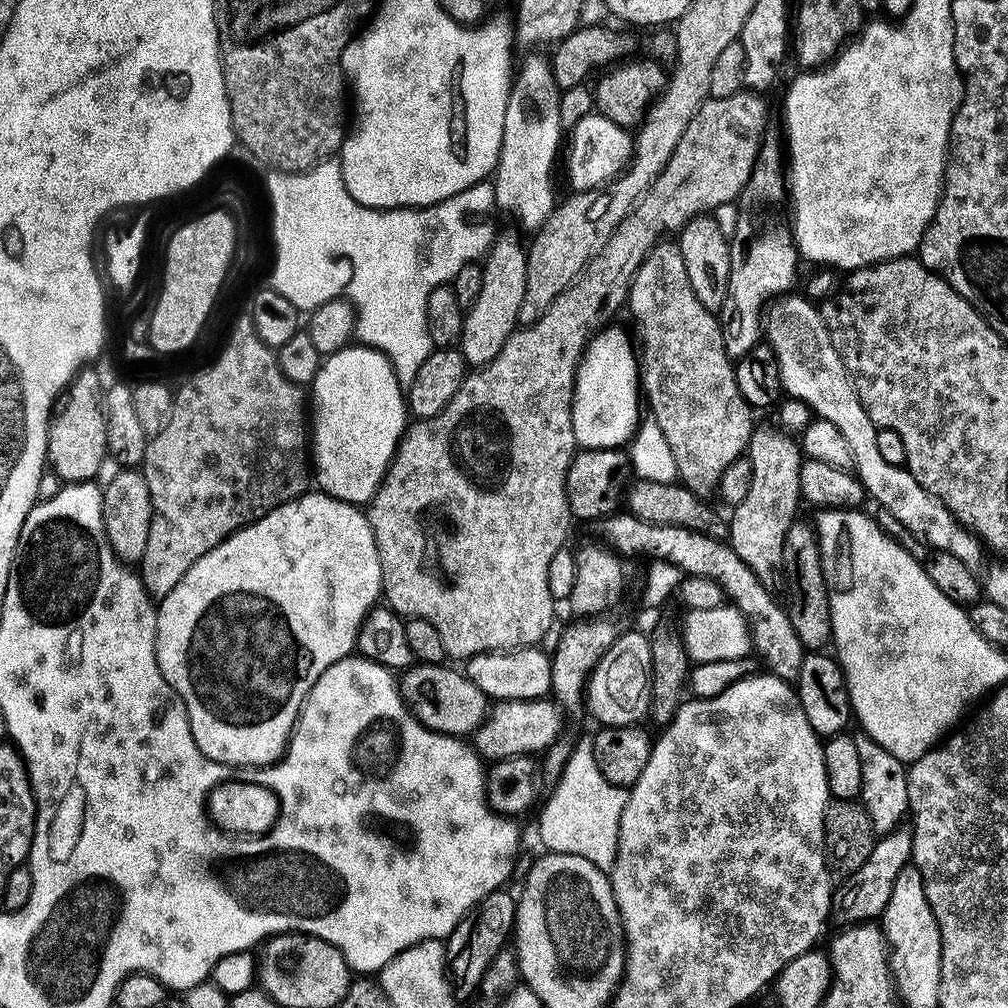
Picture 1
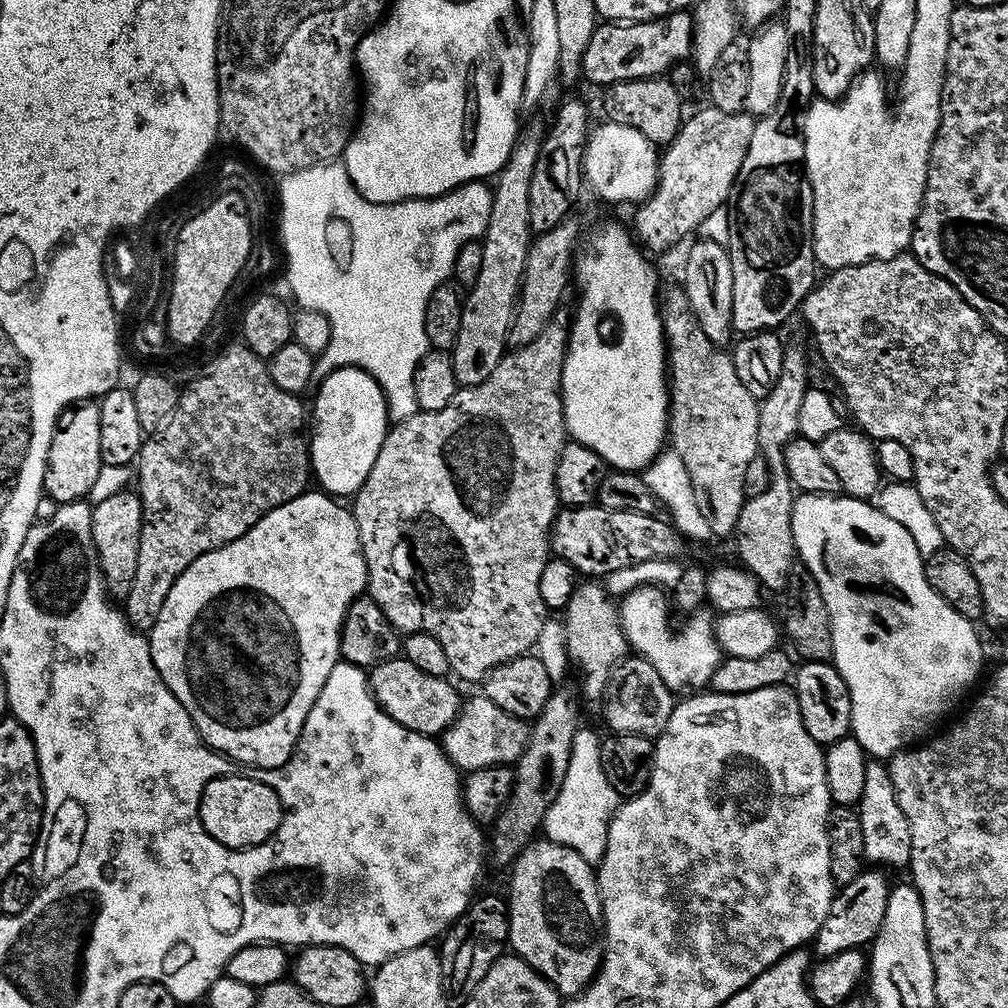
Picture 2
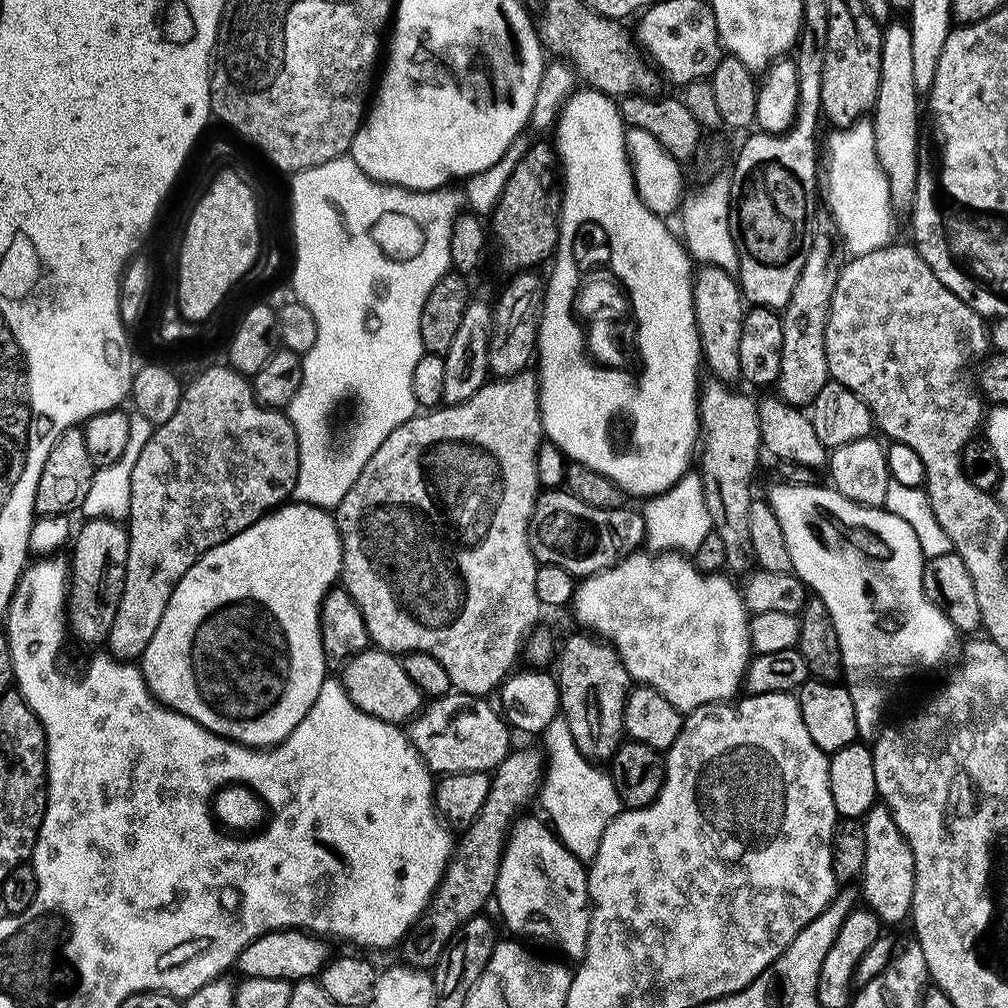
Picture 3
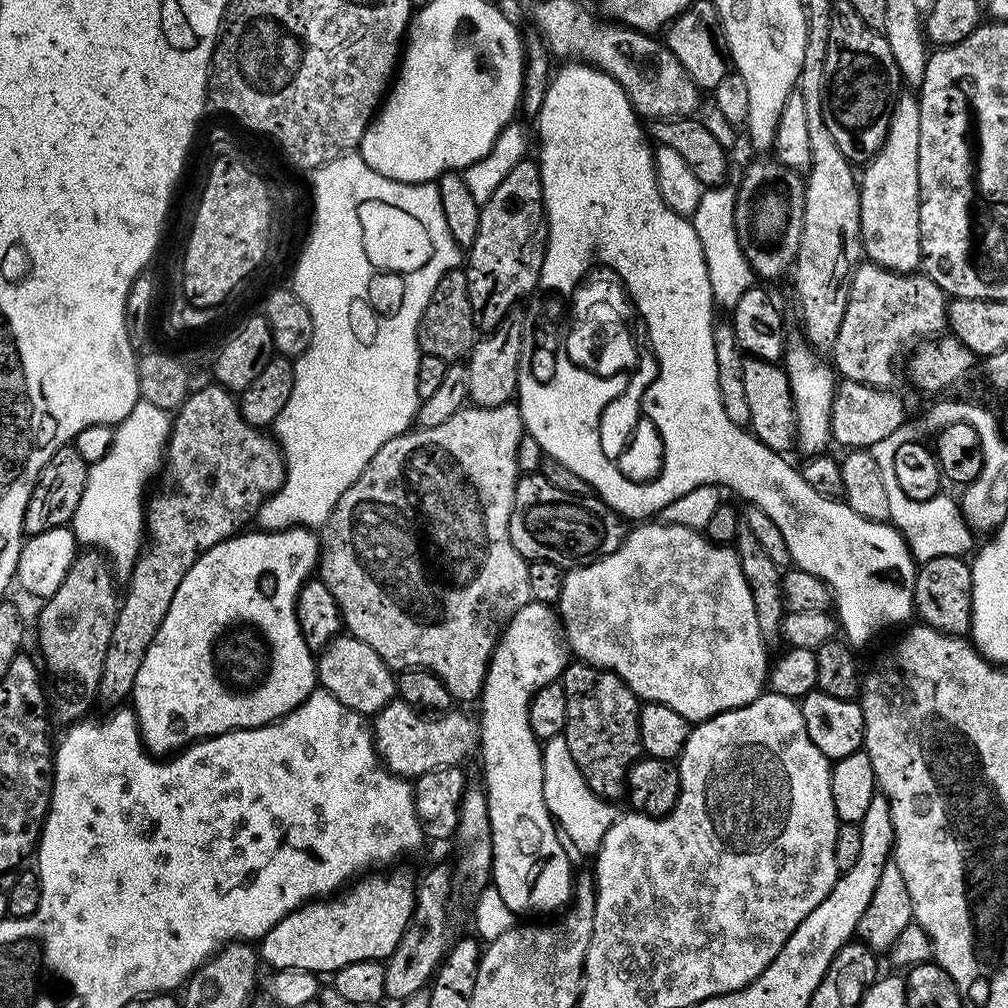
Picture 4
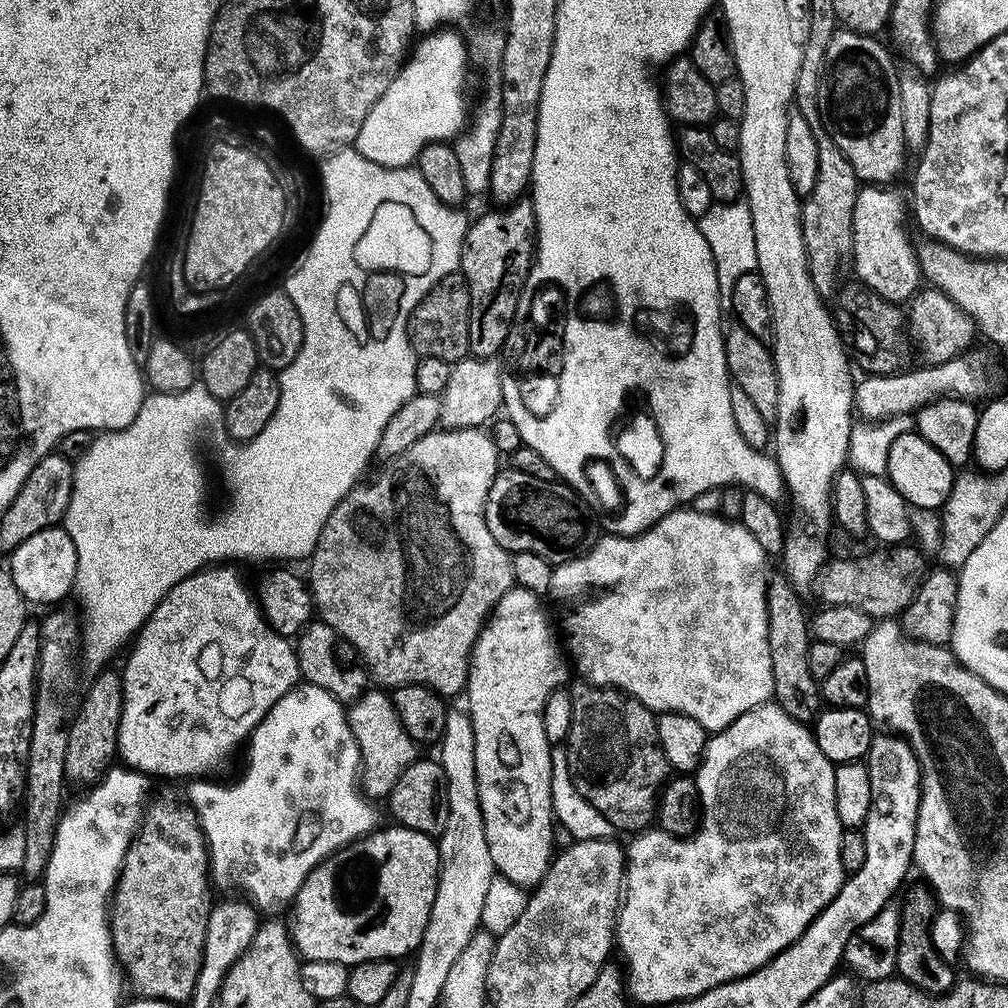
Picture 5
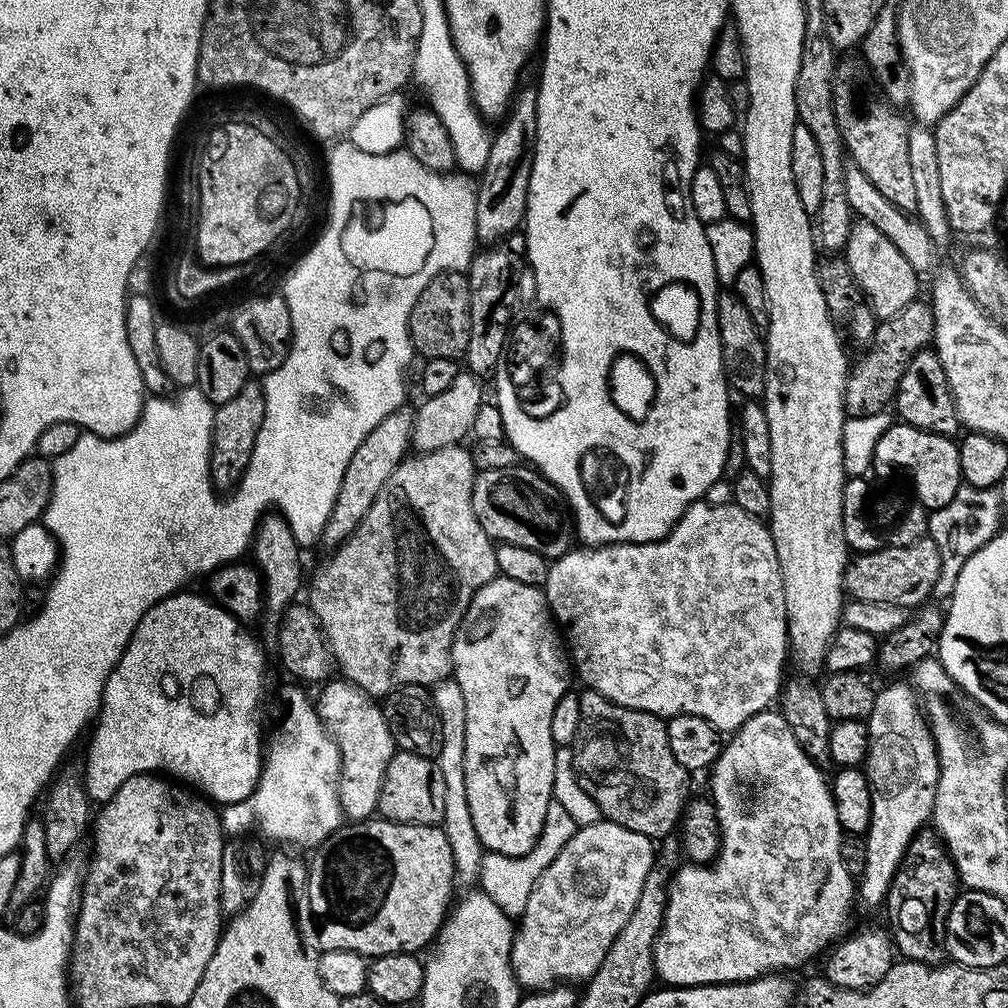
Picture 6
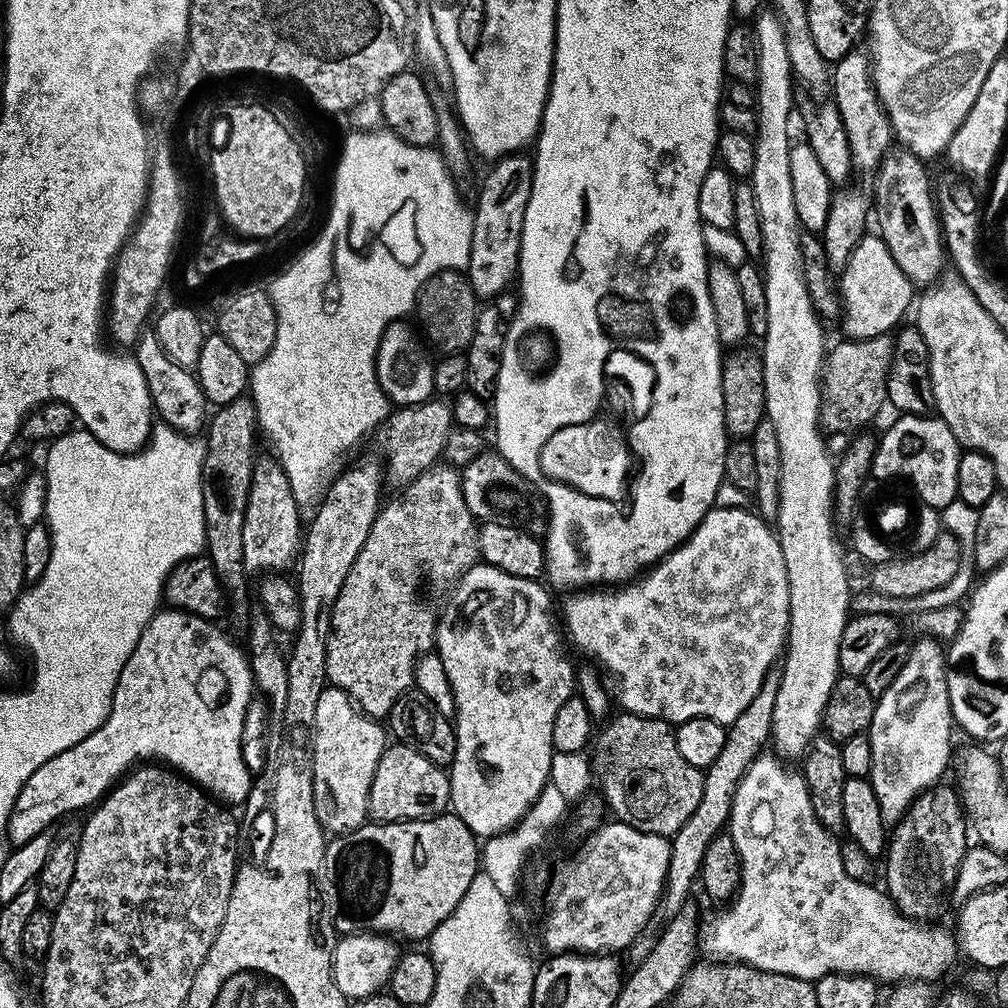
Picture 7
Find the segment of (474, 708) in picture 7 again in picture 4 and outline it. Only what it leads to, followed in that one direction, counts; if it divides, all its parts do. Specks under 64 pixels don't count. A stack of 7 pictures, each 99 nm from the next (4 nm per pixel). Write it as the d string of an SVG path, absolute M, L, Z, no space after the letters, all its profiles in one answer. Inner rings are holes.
M539 602L523 604L508 617L497 639L496 647L492 649L492 656L488 660L488 669L484 675L484 685L478 697L478 705L480 704L480 716L478 715L478 757L480 756L481 762L484 763L484 784L482 783L482 790L488 799L490 834L492 835L492 870L490 880L498 890L498 894L502 894L502 900L506 902L506 906L510 906L512 912L517 914L523 914L523 912L548 912L551 908L560 907L560 909L563 909L574 895L574 875L572 876L572 864L568 861L569 849L566 847L565 841L557 829L555 820L552 819L550 810L546 806L546 798L544 797L544 753L542 751L542 744L541 741L537 740L530 724L530 702L534 698L534 694L538 694L538 690L542 690L542 686L557 683L563 677L564 670L568 667L569 663L570 649L557 609L553 605L541 604Z

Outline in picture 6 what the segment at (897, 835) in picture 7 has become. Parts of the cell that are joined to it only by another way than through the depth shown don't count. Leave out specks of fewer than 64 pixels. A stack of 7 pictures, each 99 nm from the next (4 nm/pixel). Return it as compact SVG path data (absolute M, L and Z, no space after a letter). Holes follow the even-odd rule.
M925 826L906 846L906 854L890 882L886 909L892 919L890 935L895 951L905 960L941 965L948 956L944 933L952 903L958 895L958 877L940 835Z

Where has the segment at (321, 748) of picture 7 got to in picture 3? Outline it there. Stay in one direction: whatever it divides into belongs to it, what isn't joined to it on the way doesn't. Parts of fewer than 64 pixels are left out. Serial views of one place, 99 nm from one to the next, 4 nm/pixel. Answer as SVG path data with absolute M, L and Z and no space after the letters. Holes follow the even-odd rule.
M453 690L435 697L429 708L427 705L412 717L406 728L408 739L433 774L495 770L513 751L513 733L508 721L488 703L485 697Z

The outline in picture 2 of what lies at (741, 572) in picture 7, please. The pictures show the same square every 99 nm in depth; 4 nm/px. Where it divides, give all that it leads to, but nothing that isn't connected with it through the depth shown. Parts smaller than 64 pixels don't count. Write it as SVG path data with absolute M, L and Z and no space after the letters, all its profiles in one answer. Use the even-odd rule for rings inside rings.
M643 586L634 589L619 601L620 625L628 639L628 647L633 653L650 662L662 682L673 693L684 694L689 690L704 690L711 685L712 674L722 659L722 649L716 640L716 626L711 611L697 610L677 632L672 632L668 621L670 600L665 589L660 586Z

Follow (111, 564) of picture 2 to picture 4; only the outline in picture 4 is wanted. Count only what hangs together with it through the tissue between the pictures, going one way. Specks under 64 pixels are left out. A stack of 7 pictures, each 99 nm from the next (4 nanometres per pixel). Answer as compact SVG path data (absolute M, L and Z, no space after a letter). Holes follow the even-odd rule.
M81 551L57 592L39 605L40 617L36 620L36 636L40 639L39 659L50 685L51 715L56 715L63 722L79 721L83 717L80 715L94 704L98 678L102 678L102 662L106 658L106 650L112 645L118 592L116 596L113 577L105 565L104 569L99 564L99 560L102 560L99 551Z

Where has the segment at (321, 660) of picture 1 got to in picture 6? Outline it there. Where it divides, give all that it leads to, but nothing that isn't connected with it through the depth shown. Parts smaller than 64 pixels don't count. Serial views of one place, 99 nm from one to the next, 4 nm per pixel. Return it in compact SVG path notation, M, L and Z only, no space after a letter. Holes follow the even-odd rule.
M188 591L159 600L140 619L126 650L106 678L98 719L91 729L92 741L84 756L82 779L89 801L107 802L122 782L135 776L167 774L199 790L209 801L227 806L245 800L260 780L262 748L260 752L256 715L264 696L265 649L215 599Z

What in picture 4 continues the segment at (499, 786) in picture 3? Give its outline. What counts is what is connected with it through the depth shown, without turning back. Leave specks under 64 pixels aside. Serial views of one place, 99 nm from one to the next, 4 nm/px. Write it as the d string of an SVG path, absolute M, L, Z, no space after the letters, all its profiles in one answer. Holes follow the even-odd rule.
M432 868L429 870L428 874L425 876L424 881L421 879L418 884L418 895L416 897L416 912L412 916L412 922L408 925L408 930L404 937L402 938L402 942L398 944L396 949L394 950L394 954L389 956L386 963L384 964L384 969L386 970L386 986L384 987L384 995L390 1001L396 1000L396 1002L403 1002L406 999L410 999L415 997L417 994L423 993L425 991L426 985L435 977L437 969L440 967L442 961L444 960L446 953L450 948L450 940L447 940L444 937L444 931L448 928L448 872L444 868Z

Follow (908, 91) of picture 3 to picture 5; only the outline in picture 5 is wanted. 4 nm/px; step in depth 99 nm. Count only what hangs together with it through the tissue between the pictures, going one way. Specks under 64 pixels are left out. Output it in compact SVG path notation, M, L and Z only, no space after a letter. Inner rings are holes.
M864 186L854 202L854 246L852 247L852 264L858 275L859 283L865 284L868 289L879 294L882 298L895 302L908 302L916 295L922 284L920 266L916 261L916 249L914 240L908 237L904 229L904 208L906 212L906 200L903 200L892 186Z

